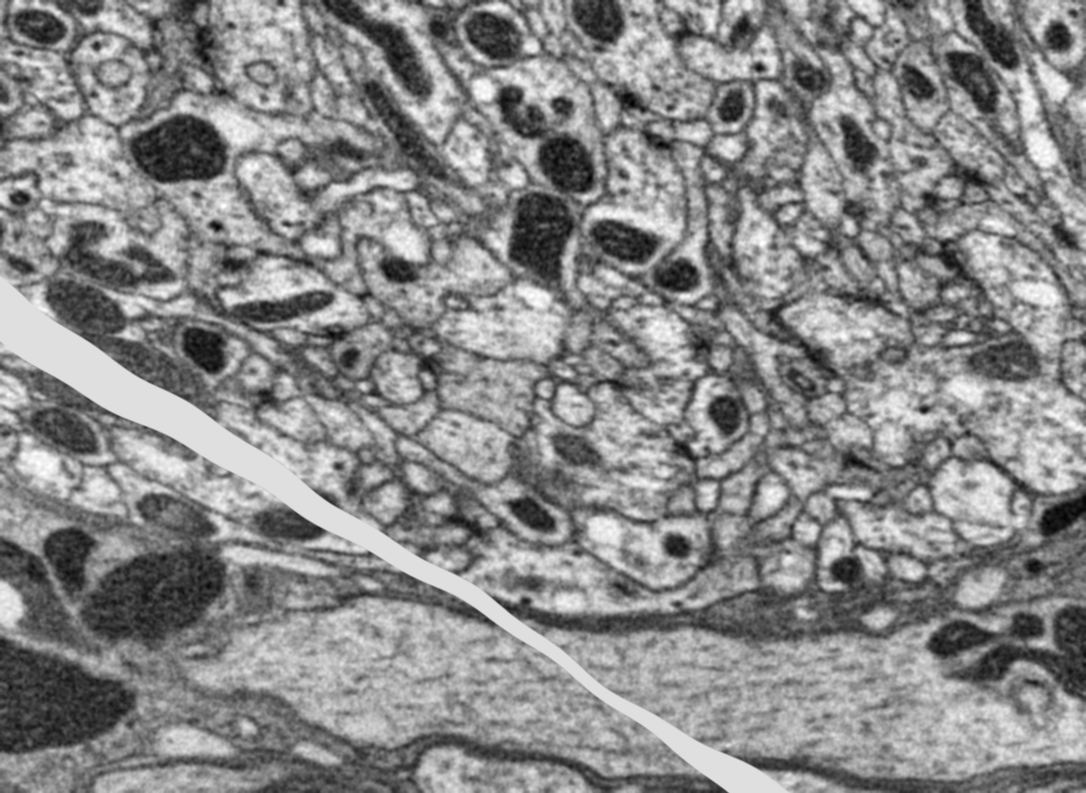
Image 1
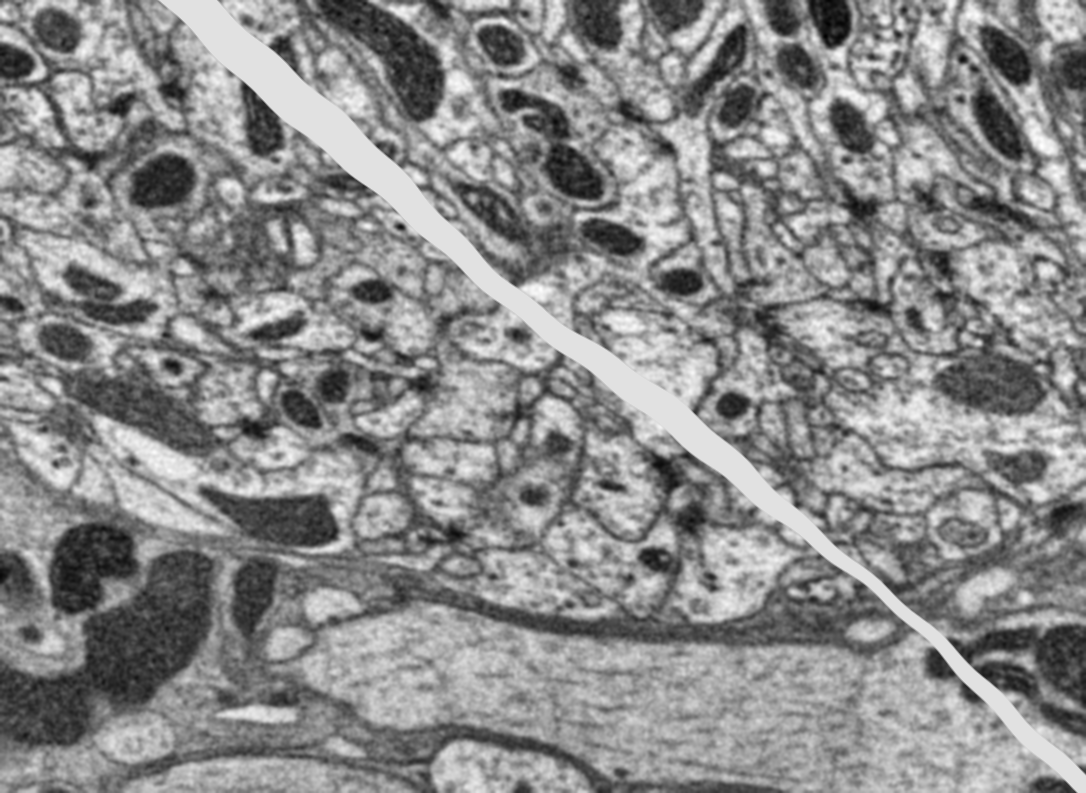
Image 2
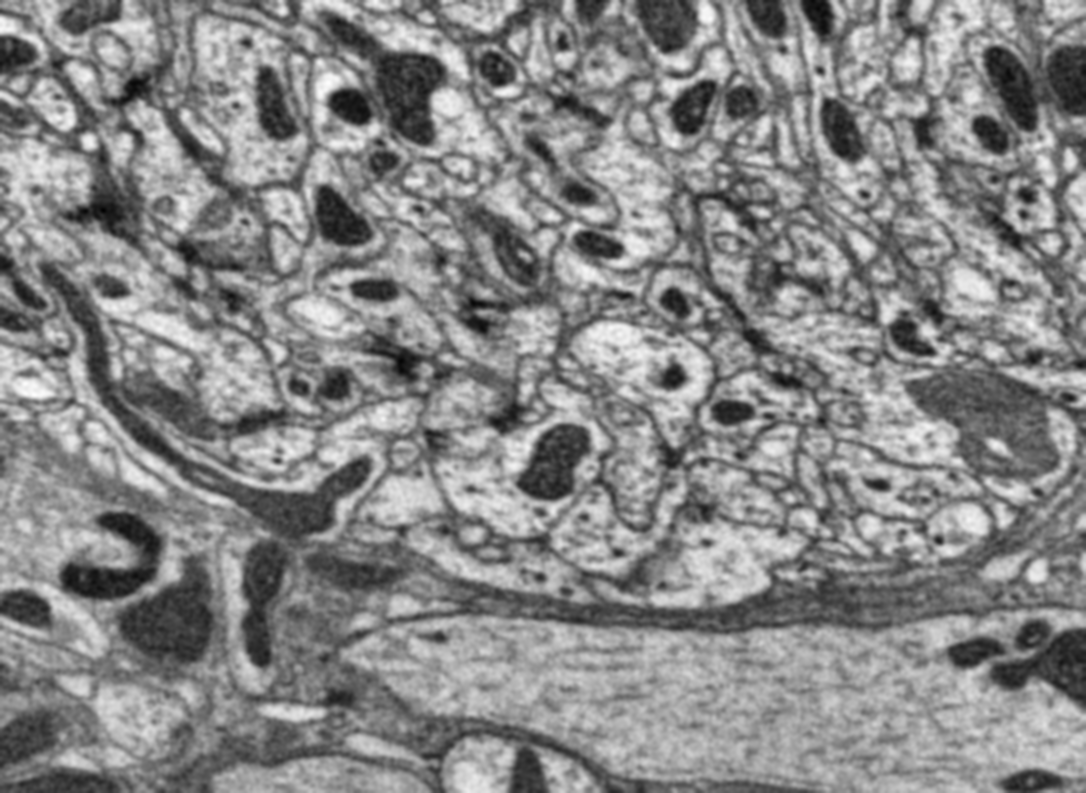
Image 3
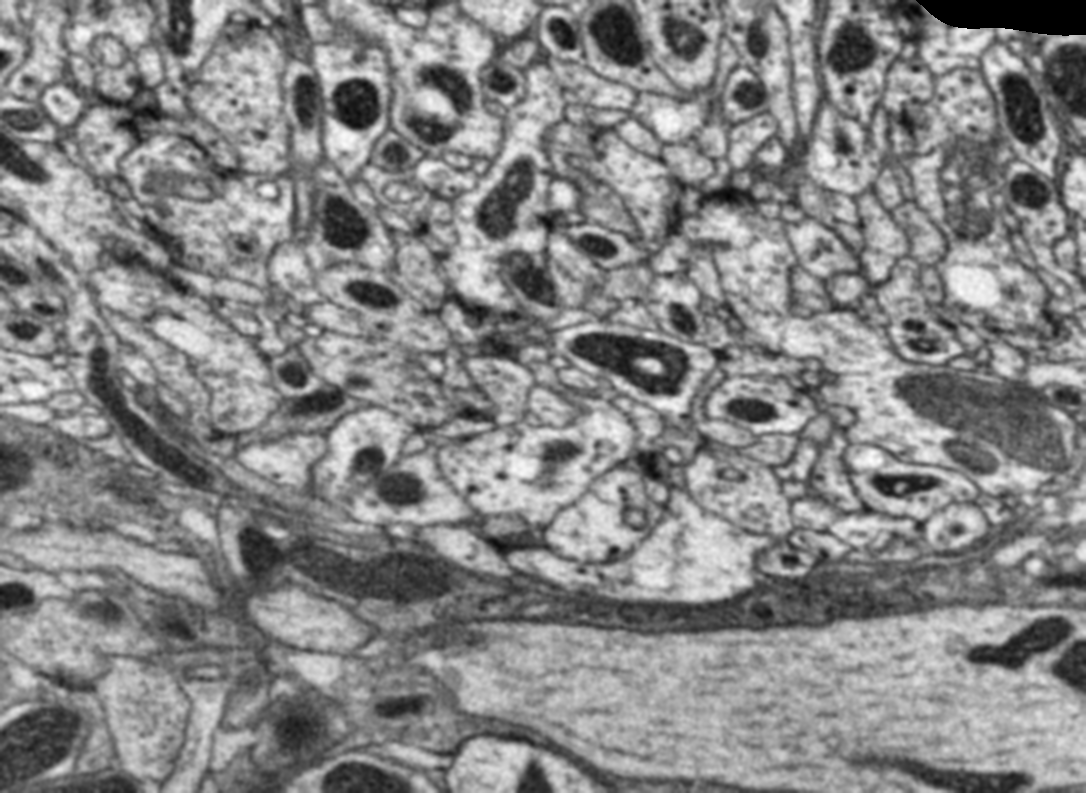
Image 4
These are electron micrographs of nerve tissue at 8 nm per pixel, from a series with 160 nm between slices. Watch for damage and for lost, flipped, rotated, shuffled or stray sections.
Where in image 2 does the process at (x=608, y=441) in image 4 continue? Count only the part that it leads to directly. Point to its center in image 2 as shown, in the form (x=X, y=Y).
(x=512, y=514)

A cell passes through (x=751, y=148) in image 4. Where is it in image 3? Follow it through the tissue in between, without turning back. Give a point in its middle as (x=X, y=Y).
(x=760, y=133)

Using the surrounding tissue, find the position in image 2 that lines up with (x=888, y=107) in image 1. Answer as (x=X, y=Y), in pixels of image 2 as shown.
(x=888, y=109)

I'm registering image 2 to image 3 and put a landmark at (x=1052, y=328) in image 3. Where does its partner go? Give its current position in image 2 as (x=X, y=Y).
(x=1066, y=311)

